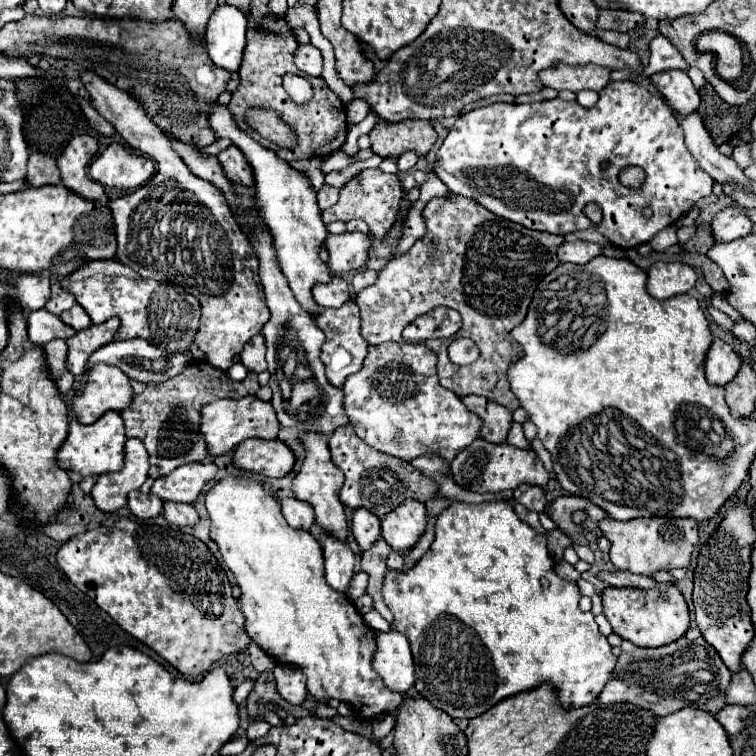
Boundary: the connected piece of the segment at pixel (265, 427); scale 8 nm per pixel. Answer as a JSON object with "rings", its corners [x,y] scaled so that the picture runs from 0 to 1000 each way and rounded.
{"rings":[[[327,522],[319,528],[287,528],[266,541],[266,575],[274,583],[279,604],[303,599],[324,581],[332,578],[364,581],[366,573],[369,573],[369,557],[364,552],[358,533],[343,530],[337,522]]]}

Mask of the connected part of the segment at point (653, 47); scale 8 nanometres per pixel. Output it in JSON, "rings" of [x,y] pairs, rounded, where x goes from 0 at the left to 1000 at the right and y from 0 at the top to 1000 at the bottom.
{"rings":[[[869,46],[866,52],[861,52],[858,56],[858,66],[858,86],[851,89],[848,102],[861,102],[866,97],[888,94],[888,91],[909,94],[906,78],[901,75],[901,70],[896,65],[890,65],[890,60],[877,46]]]}

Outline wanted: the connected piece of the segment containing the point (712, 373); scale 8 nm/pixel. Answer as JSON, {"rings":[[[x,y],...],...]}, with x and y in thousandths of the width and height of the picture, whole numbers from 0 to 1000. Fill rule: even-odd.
{"rings":[[[943,448],[943,456],[938,459],[935,475],[933,475],[933,493],[938,509],[951,509],[959,512],[967,507],[978,488],[980,488],[983,475],[954,448]]]}

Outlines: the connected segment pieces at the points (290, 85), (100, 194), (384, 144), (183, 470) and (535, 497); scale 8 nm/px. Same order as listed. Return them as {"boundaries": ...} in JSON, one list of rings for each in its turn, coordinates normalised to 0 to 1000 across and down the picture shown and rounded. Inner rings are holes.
{"boundaries":[[[[388,97],[377,99],[374,102],[374,115],[380,118],[380,123],[385,126],[385,131],[390,136],[406,136],[414,128],[414,118],[411,118],[409,107],[396,102],[396,99],[388,99]]],[[[102,179],[91,187],[86,200],[75,210],[75,221],[81,231],[81,245],[86,250],[118,266],[142,269],[136,245],[118,237],[118,229],[115,229],[115,221],[120,210],[128,205],[128,197],[131,197],[128,184],[123,184],[120,179]]],[[[504,160],[488,176],[491,197],[501,208],[530,208],[536,200],[549,200],[562,208],[578,187],[578,176],[567,160],[530,160],[512,163]]],[[[250,612],[234,618],[234,623],[224,626],[216,634],[208,634],[200,644],[200,652],[213,657],[216,663],[242,663],[258,665],[269,644],[282,636],[287,628],[284,612]]],[[[689,642],[684,649],[679,649],[679,657],[684,665],[694,668],[700,676],[710,676],[718,679],[724,671],[721,663],[721,652],[716,644],[705,644],[705,642]]]]}

